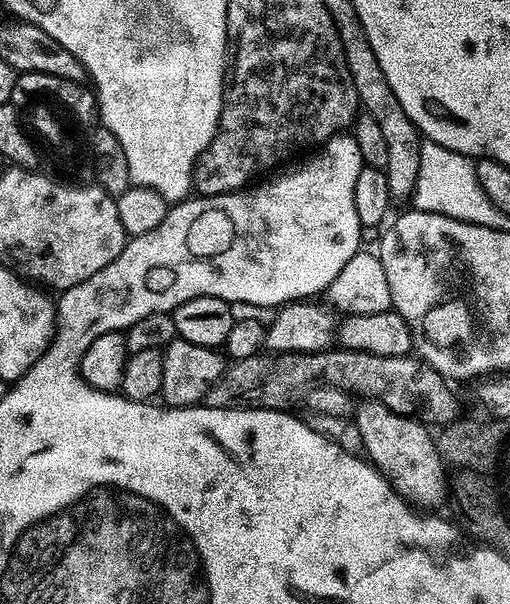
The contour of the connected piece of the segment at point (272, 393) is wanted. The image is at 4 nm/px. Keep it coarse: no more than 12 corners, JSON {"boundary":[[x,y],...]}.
{"boundary":[[343,346],[229,363],[205,408],[295,409],[326,383],[433,426],[449,381],[415,355]]}

